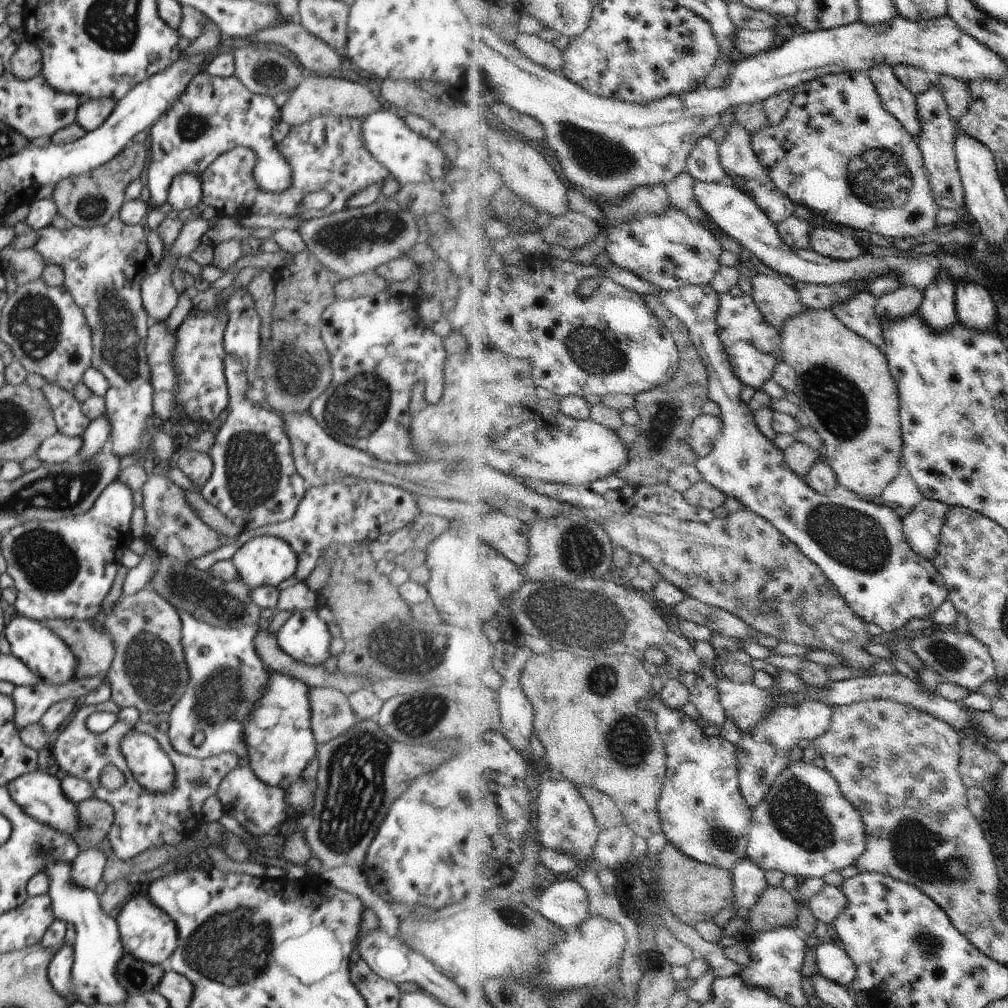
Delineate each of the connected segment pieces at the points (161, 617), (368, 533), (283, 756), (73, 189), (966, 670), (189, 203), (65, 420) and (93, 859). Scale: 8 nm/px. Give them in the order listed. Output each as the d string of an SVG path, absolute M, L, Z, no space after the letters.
M146 586L134 594L123 594L112 612L106 616L104 628L114 642L114 660L106 672L111 687L110 700L116 703L119 709L132 706L140 713L170 714L174 704L186 692L186 684L190 680L182 646L182 621L176 609L156 591Z
M360 479L360 482L350 486L343 486L339 481L319 487L309 486L296 509L294 518L244 530L228 545L200 556L196 560L190 560L187 564L206 571L217 561L231 559L237 550L254 536L276 536L288 542L294 549L298 559L295 575L299 582L305 582L319 563L319 555L331 544L371 542L381 534L392 535L414 522L421 513L414 493L380 481Z
M270 670L262 698L254 704L250 720L242 724L242 738L248 750L250 768L258 781L286 791L301 778L302 771L316 756L318 749L311 718L310 688L292 676Z
M131 142L116 156L116 161L108 160L88 174L70 176L66 180L60 180L54 187L51 197L56 202L58 214L80 228L106 224L119 214L124 204L124 191L135 178L140 177L142 170L146 168L146 158L148 158L148 150L144 143Z
M957 630L951 632L924 632L910 641L910 648L924 662L928 668L932 668L936 674L940 674L945 682L952 682L957 686L966 688L970 693L980 691L984 682L996 682L996 667L994 659L986 646L978 642L971 634L961 634Z
M178 174L172 178L168 188L167 206L180 212L184 208L196 209L196 204L202 200L203 178L194 174Z
M48 383L41 390L50 404L58 433L66 436L83 436L91 420L82 414L81 403L74 398L73 392Z
M100 846L80 850L72 863L72 882L80 888L93 889L102 879L106 862Z

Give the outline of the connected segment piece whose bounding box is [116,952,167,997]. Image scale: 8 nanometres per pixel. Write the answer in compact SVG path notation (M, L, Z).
M124 952L116 966L116 980L124 986L128 996L136 996L154 990L166 971L163 965L146 964Z

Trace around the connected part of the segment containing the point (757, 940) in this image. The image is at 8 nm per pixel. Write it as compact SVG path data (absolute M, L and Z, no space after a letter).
M778 928L772 932L762 932L760 936L748 936L744 941L751 954L751 961L746 965L742 978L752 984L766 988L770 994L778 996L792 1006L808 1006L809 989L808 977L804 976L804 960L808 951L808 942L805 936L796 928Z

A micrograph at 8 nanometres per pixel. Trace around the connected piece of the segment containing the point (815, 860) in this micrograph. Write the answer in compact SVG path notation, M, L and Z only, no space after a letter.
M813 762L792 763L778 779L762 806L754 809L754 828L750 834L749 856L764 870L781 870L804 879L822 877L854 866L868 852L868 828L858 806L842 792L840 780Z

